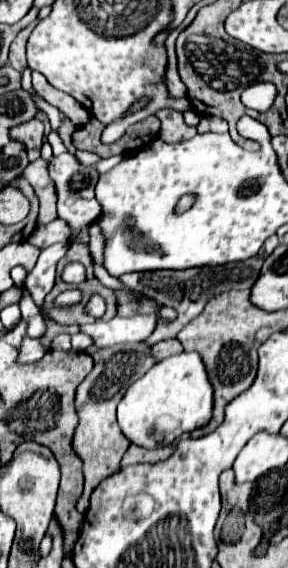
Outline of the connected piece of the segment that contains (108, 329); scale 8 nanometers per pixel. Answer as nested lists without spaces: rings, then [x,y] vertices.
[[[115,316],[109,322],[101,320],[97,324],[79,326],[79,332],[91,336],[99,348],[129,344],[129,342],[143,342],[153,330],[155,330],[155,316],[131,316],[131,318]]]

